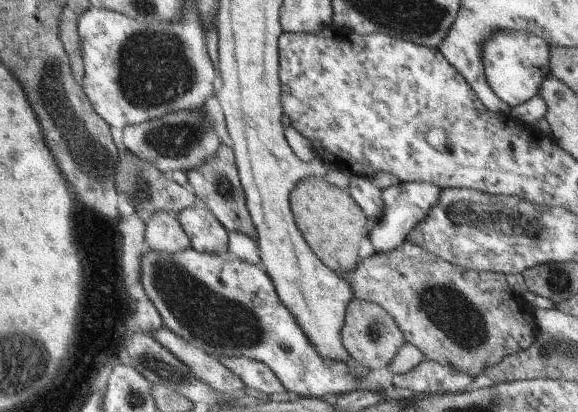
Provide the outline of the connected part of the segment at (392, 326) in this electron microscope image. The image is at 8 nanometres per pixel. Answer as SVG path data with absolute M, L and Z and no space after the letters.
M356 298L349 304L341 339L354 362L370 371L388 368L400 347L406 343L400 325L385 308L377 303Z

